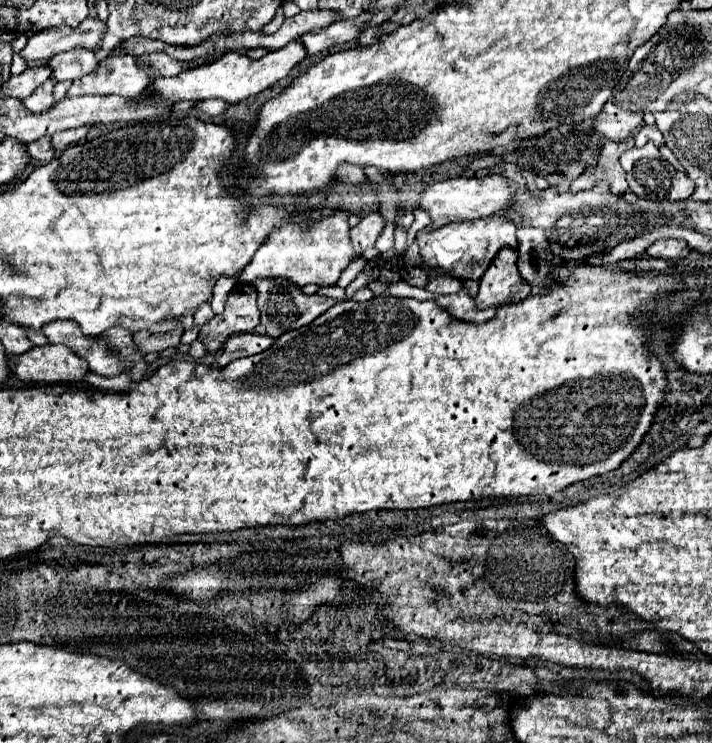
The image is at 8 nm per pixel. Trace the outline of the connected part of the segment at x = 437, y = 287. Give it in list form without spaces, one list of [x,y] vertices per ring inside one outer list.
[[[438,274],[438,276],[432,276],[426,290],[432,290],[436,294],[452,294],[452,292],[458,292],[462,288],[462,282],[458,278],[452,278],[452,276],[446,276],[446,274]]]

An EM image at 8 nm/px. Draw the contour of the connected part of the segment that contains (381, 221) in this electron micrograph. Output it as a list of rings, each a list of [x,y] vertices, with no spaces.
[[[380,212],[366,214],[360,220],[360,224],[350,230],[350,238],[352,238],[356,254],[362,254],[366,248],[372,248],[378,236],[382,234],[384,226],[386,226],[386,218]]]

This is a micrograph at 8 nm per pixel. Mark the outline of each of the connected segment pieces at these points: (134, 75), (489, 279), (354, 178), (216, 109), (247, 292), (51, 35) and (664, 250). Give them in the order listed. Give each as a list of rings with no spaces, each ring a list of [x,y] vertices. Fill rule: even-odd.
[[[108,56],[106,60],[102,60],[96,74],[88,74],[72,82],[68,96],[124,94],[124,98],[136,98],[144,92],[150,80],[152,70],[138,66],[136,56]]]
[[[502,248],[492,260],[490,268],[480,278],[480,290],[474,298],[478,310],[504,302],[520,302],[530,294],[528,282],[524,282],[516,270],[516,258],[516,250]]]
[[[344,164],[338,168],[338,178],[350,186],[364,186],[368,182],[364,170],[360,166],[350,166],[350,164]]]
[[[216,100],[196,102],[196,106],[194,106],[194,110],[196,110],[196,112],[206,114],[206,116],[218,116],[218,114],[222,114],[226,108],[228,108],[228,104],[226,104],[226,102],[216,102]]]
[[[238,282],[228,294],[224,312],[200,328],[200,338],[208,352],[216,352],[232,334],[254,332],[258,324],[260,312],[256,306],[256,290],[254,286]]]
[[[86,18],[78,28],[58,26],[32,36],[26,48],[20,52],[20,56],[46,62],[58,52],[68,52],[74,48],[98,50],[104,34],[106,34],[106,22],[102,22],[100,18]]]
[[[668,238],[668,240],[658,240],[654,242],[646,254],[652,256],[652,258],[664,258],[664,260],[670,260],[670,262],[678,262],[682,260],[684,256],[688,256],[690,248],[684,240],[674,240],[674,238]]]

